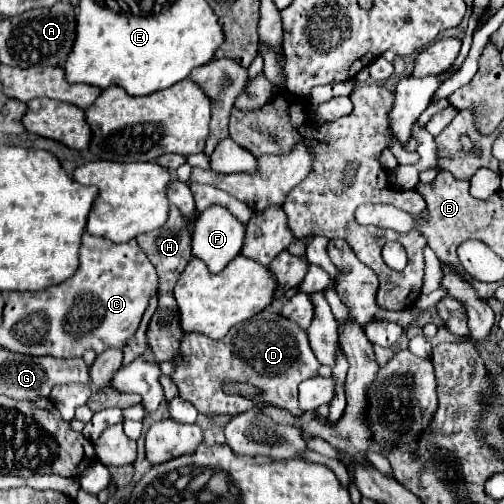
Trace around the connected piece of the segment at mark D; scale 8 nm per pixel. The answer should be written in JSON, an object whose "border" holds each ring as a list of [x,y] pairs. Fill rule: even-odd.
{"border":[[[270,307],[254,315],[252,319],[232,327],[220,341],[212,341],[202,335],[184,335],[180,351],[172,357],[172,363],[176,365],[176,369],[170,379],[178,385],[178,397],[190,401],[202,415],[238,415],[258,401],[268,401],[280,409],[290,411],[294,417],[302,417],[302,409],[296,401],[298,385],[304,379],[316,377],[320,367],[316,355],[308,345],[306,331],[294,327],[294,323],[282,319],[278,311]],[[228,379],[256,385],[262,389],[262,395],[254,401],[244,401],[238,395],[226,395],[224,385]]]}

